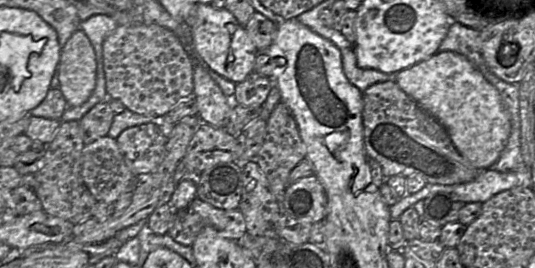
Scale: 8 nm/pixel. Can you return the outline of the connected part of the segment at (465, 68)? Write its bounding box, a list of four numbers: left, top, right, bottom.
[395,51,511,169]

